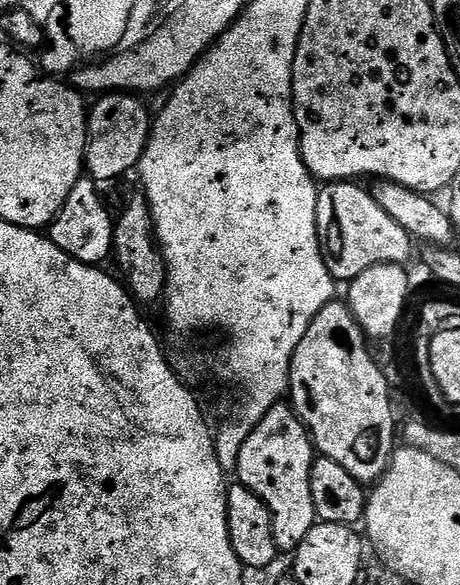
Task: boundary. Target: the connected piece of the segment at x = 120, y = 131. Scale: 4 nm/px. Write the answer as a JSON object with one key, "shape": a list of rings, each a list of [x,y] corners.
{"shape":[[[104,93],[99,96],[96,104],[91,104],[88,111],[88,144],[84,150],[84,166],[87,174],[97,181],[116,179],[127,171],[137,170],[142,153],[148,144],[150,130],[150,114],[144,108],[143,98],[132,93]]]}

